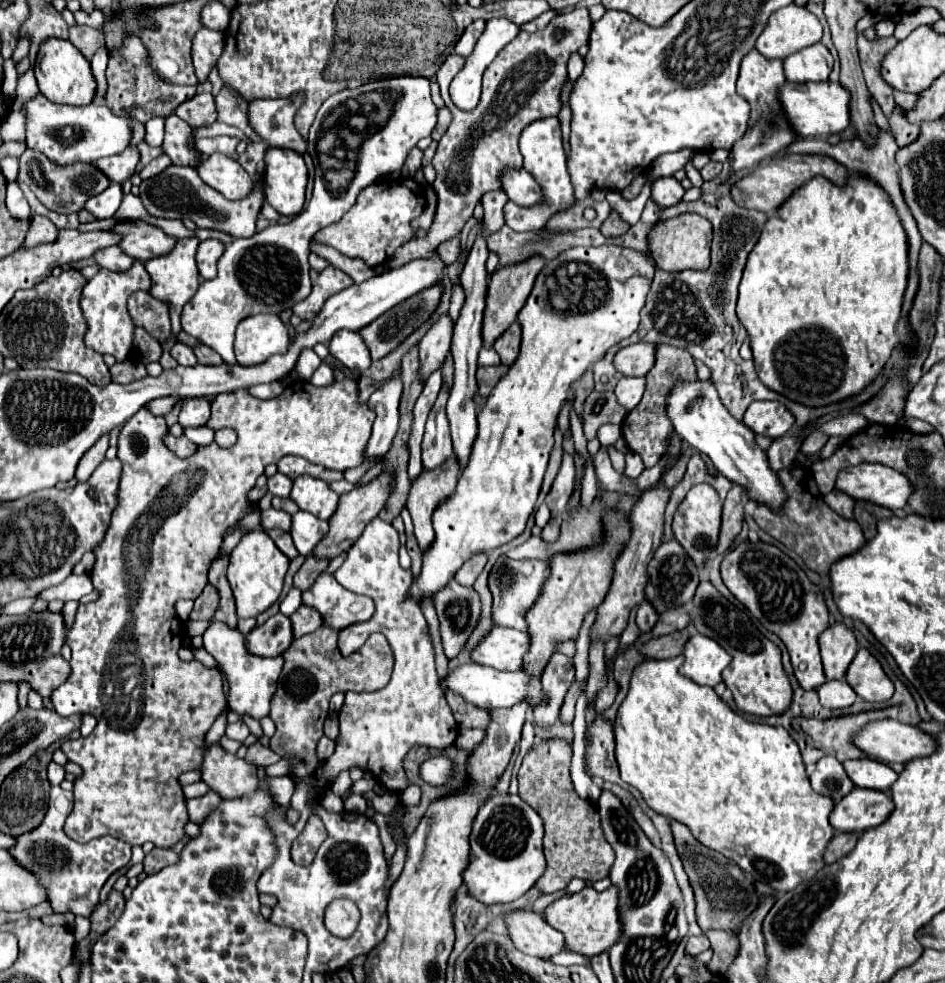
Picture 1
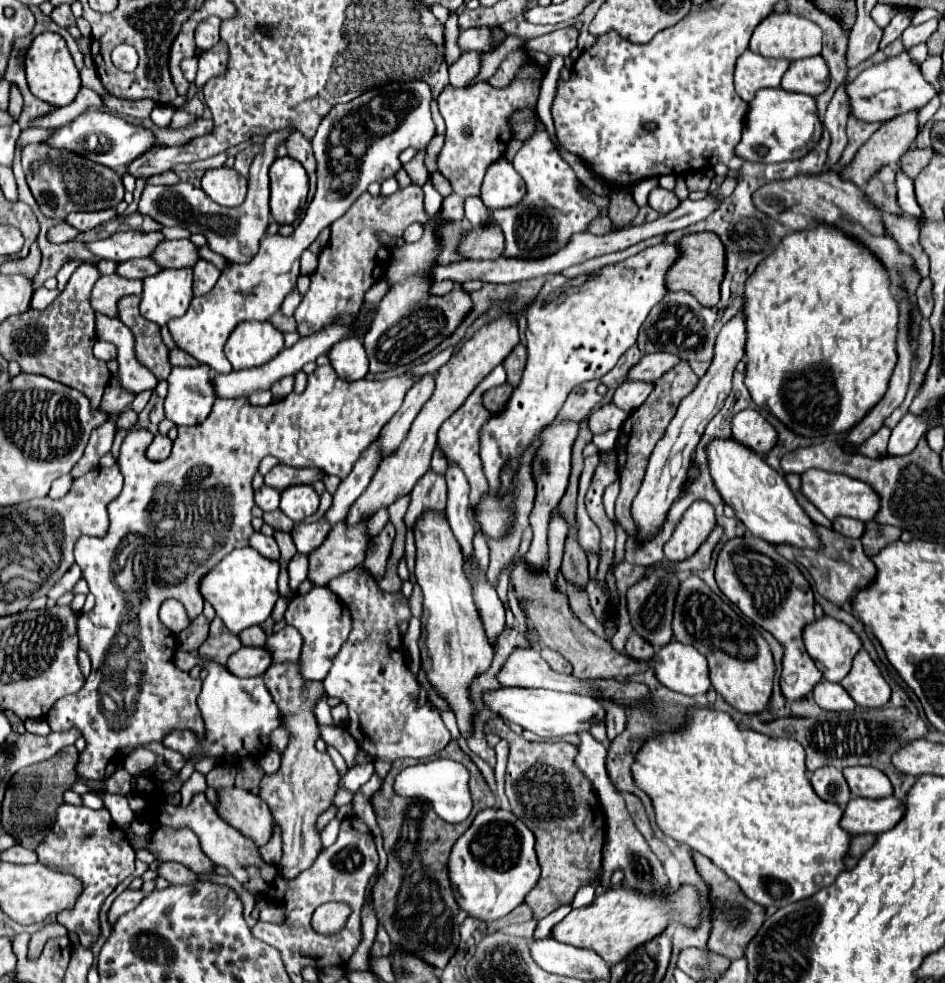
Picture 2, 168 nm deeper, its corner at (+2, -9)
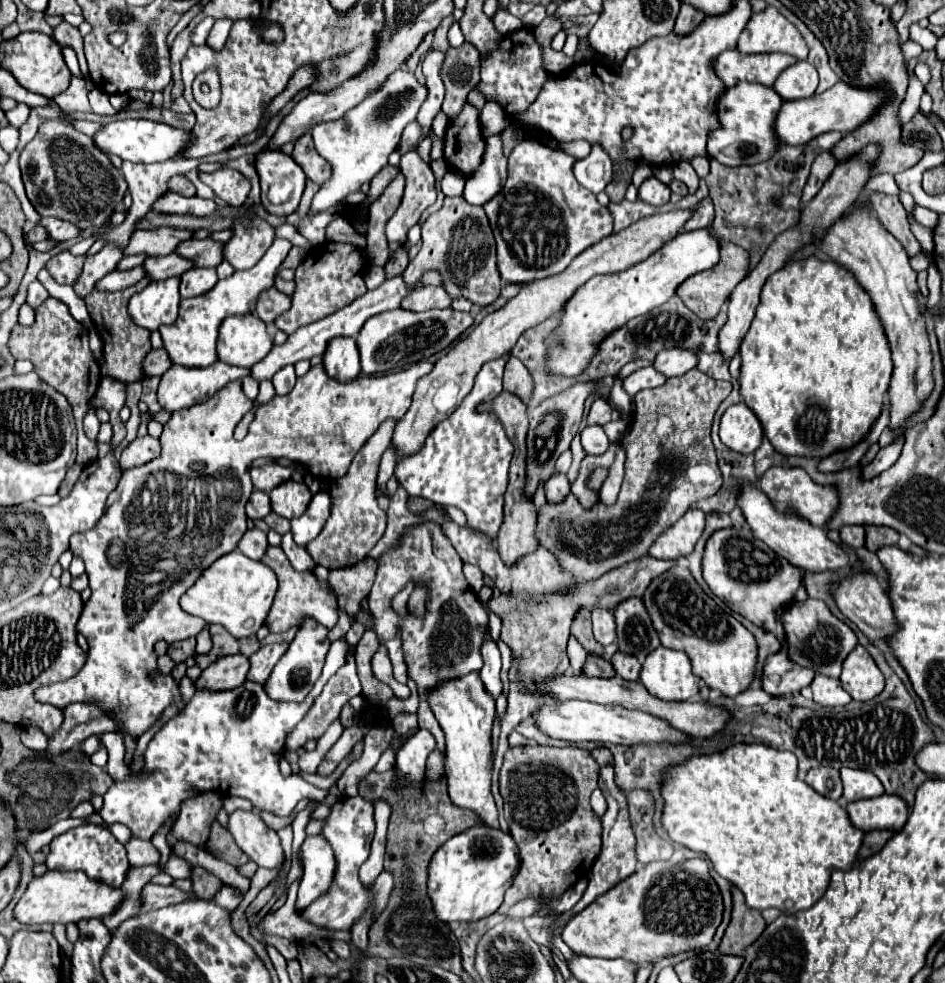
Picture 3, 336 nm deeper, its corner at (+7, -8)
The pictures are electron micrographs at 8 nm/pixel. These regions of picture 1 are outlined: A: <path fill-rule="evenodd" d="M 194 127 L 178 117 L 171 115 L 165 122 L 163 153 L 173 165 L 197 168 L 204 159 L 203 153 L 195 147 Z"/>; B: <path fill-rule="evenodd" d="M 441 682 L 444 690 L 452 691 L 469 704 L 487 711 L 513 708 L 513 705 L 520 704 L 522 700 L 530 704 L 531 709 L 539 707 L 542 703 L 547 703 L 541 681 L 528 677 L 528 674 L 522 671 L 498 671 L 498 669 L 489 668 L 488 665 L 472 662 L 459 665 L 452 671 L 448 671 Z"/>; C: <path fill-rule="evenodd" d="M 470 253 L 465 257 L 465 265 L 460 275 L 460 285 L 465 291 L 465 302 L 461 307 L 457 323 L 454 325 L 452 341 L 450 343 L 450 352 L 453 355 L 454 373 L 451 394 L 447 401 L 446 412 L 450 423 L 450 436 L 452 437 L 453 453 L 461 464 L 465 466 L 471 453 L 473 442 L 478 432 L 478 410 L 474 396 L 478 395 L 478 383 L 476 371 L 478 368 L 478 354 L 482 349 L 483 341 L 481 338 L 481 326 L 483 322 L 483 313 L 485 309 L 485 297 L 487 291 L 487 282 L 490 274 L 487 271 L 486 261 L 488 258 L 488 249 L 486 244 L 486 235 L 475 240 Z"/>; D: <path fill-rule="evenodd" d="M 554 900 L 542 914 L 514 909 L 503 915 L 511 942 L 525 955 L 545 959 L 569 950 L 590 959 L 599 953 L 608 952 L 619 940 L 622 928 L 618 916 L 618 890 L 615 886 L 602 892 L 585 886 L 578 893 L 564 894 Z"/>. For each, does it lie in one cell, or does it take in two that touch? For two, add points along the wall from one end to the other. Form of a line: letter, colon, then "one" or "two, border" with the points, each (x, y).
A: one
B: one
C: one
D: two, border (543, 914), (543, 917), (563, 936), (567, 949)

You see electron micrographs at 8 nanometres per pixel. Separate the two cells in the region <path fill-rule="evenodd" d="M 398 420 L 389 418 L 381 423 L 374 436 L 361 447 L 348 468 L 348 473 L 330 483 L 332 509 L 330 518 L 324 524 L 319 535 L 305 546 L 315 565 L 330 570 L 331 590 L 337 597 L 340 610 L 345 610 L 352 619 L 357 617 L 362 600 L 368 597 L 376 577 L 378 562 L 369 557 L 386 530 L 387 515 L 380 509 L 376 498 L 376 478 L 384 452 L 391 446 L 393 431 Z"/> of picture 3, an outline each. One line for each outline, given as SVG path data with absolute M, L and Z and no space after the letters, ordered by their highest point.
M395 418L384 420L378 430L374 432L374 436L370 437L368 442L356 453L348 468L348 473L330 483L329 489L332 494L330 518L324 524L319 535L305 546L315 565L326 567L330 571L350 567L369 556L371 549L382 537L386 530L387 515L378 506L376 478L383 454L388 446L391 446L393 431L397 423L398 420Z
M366 556L350 567L329 571L331 590L337 597L340 610L345 610L352 619L357 617L362 600L368 597L376 577L378 562Z

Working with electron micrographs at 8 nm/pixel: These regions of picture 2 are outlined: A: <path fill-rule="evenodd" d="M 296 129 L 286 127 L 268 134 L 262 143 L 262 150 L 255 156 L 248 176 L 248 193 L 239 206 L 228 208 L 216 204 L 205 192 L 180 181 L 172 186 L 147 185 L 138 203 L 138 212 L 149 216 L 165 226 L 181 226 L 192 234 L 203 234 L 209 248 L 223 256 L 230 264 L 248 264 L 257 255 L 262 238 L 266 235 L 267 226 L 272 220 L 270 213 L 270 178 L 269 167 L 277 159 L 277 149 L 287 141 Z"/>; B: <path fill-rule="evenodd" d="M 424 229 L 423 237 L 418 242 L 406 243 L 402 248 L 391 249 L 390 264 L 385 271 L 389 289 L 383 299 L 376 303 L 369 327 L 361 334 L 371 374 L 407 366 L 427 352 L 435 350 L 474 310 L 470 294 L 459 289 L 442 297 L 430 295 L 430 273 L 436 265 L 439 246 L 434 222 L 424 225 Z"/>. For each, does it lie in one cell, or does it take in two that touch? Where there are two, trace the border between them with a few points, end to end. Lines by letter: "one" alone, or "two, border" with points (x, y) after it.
A: one
B: one

